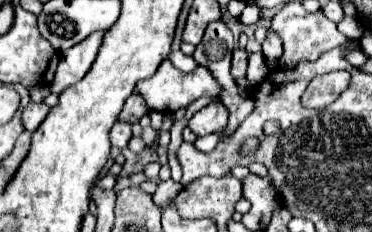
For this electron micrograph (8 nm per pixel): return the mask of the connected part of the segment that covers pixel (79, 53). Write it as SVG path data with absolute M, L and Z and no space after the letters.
M93 32L87 40L83 40L81 44L77 44L61 54L57 74L51 84L53 94L61 94L65 88L77 84L89 72L91 64L95 62L95 56L99 52L103 34L105 32Z

